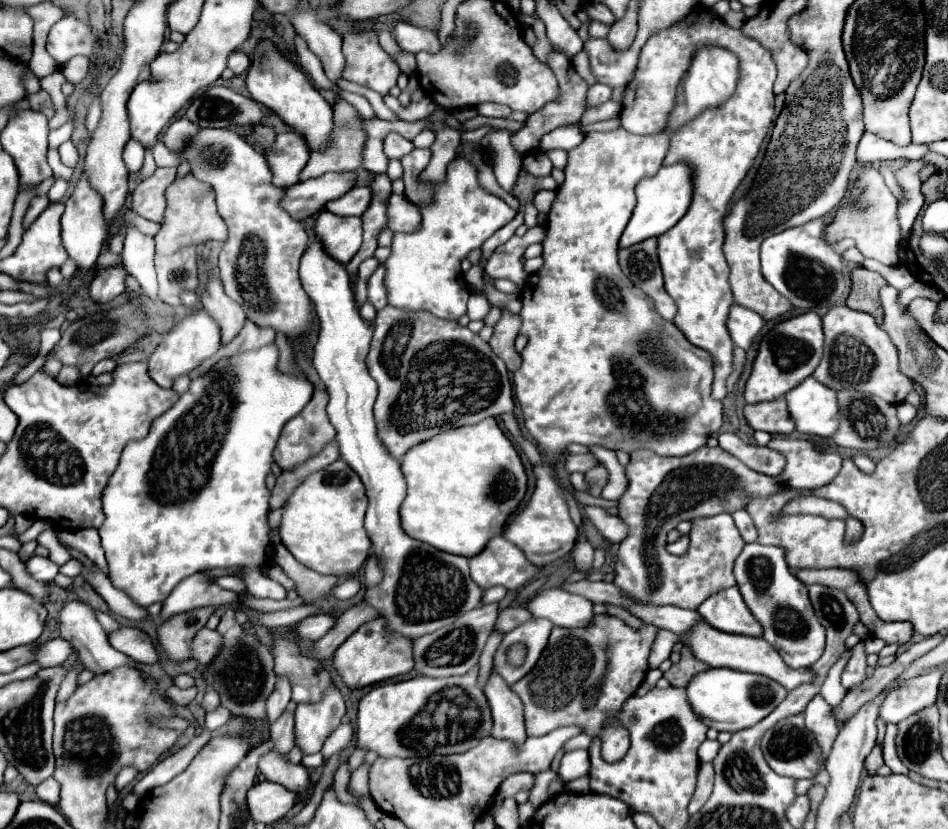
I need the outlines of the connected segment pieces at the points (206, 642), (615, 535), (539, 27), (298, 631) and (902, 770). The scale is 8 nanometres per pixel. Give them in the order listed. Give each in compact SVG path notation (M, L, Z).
M202 628L200 632L196 632L196 636L192 638L190 644L190 654L194 660L198 660L200 664L210 664L212 656L216 656L220 648L220 634L216 630L210 628Z
M584 506L584 516L596 526L596 530L600 534L604 534L612 542L622 542L626 532L628 532L626 524L622 520L618 520L618 516L610 516L602 508Z
M534 12L533 18L535 22L532 26L532 29L536 34L537 40L532 48L532 51L533 54L536 56L536 58L538 58L538 60L546 64L548 59L548 54L552 50L552 46L546 37L545 26L543 22L540 20L540 18L538 18L536 12Z
M320 614L320 616L310 616L304 618L302 622L298 622L294 626L294 634L296 638L308 638L308 640L320 640L322 636L326 636L334 626L336 626L338 618L328 616L328 614Z
M886 724L886 736L884 736L884 743L882 744L884 763L891 768L892 773L906 775L909 770L898 758L895 739L896 726L894 724Z

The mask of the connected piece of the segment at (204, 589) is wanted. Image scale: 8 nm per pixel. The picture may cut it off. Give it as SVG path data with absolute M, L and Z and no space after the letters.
M194 574L192 578L184 578L176 588L174 592L164 600L164 606L162 606L162 618L168 618L168 616L174 616L176 612L186 612L190 608L200 608L200 606L206 606L206 602L210 604L232 604L238 596L234 592L226 592L222 590L212 576L208 574Z

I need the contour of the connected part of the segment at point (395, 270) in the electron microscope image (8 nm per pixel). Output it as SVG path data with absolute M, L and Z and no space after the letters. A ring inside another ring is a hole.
M460 158L448 164L446 180L436 184L434 202L420 206L420 210L422 228L414 234L394 234L392 254L384 262L388 304L396 308L428 310L438 318L458 320L466 314L466 302L470 298L468 286L462 278L460 260L466 258L470 250L480 248L496 230L506 226L518 214L518 210L510 208L498 196L482 190L476 168ZM426 294L436 298L422 298Z

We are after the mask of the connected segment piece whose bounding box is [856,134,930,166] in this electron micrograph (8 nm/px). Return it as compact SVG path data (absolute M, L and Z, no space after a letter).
M864 134L860 144L858 144L858 152L856 152L856 160L860 166L866 164L876 164L876 162L886 162L886 160L896 160L896 158L910 158L910 160L919 160L930 150L926 145L910 144L908 148L896 148L892 142L888 140L880 140L878 136L872 134Z

